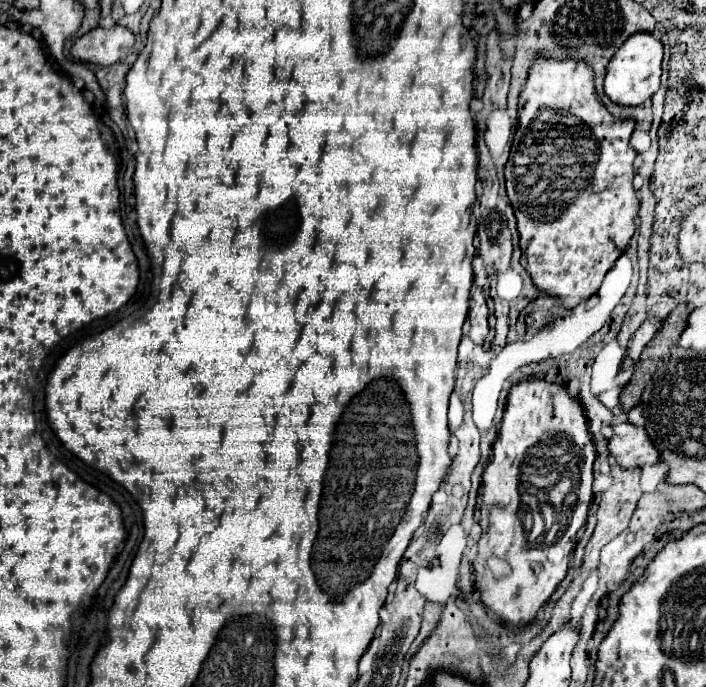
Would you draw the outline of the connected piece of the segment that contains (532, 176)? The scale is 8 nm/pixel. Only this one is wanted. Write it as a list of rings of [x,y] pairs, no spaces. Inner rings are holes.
[[[538,58],[534,62],[534,66],[530,68],[530,76],[526,80],[526,88],[520,94],[520,102],[518,102],[518,130],[514,136],[514,144],[512,144],[512,152],[510,158],[506,162],[506,192],[510,198],[510,204],[514,208],[514,216],[518,222],[518,232],[520,232],[520,250],[522,250],[522,258],[520,264],[526,268],[526,272],[532,276],[534,286],[542,292],[548,294],[552,298],[560,300],[560,306],[566,310],[576,308],[580,302],[588,300],[590,296],[594,296],[606,276],[606,272],[614,266],[614,262],[624,254],[624,250],[630,244],[630,238],[636,230],[634,224],[634,216],[638,214],[638,196],[636,190],[632,186],[632,178],[634,178],[634,158],[636,152],[630,148],[630,136],[634,132],[634,122],[632,120],[616,120],[606,106],[596,98],[596,90],[594,90],[594,76],[592,70],[588,70],[588,66],[582,60],[552,60],[552,58]],[[540,112],[550,114],[550,120],[540,120]]]

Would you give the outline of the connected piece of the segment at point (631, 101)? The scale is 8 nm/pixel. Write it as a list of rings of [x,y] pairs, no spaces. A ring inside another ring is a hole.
[[[638,32],[636,36],[628,38],[616,50],[616,56],[612,56],[612,60],[606,68],[604,94],[618,106],[642,106],[660,88],[662,56],[664,56],[664,46],[658,40],[658,36]]]

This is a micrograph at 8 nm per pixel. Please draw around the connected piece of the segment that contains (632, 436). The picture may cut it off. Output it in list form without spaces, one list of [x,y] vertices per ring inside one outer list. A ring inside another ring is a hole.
[[[628,422],[614,426],[614,434],[608,438],[608,450],[622,468],[638,468],[658,462],[656,448],[652,448],[644,428]]]

